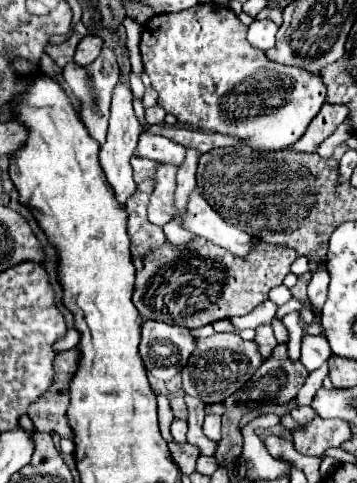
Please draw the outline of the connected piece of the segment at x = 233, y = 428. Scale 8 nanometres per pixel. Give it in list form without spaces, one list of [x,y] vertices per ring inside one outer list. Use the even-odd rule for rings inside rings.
[[[278,344],[272,350],[272,356],[268,358],[268,362],[264,362],[256,374],[252,376],[252,386],[244,386],[240,388],[236,394],[228,396],[222,406],[224,406],[224,414],[222,414],[222,440],[218,442],[218,450],[216,450],[216,460],[220,462],[220,466],[230,464],[232,460],[236,460],[242,450],[240,450],[240,428],[238,422],[240,418],[250,412],[250,410],[258,410],[270,404],[278,404],[278,406],[286,406],[290,400],[294,400],[294,396],[298,394],[298,390],[304,386],[306,378],[308,378],[308,370],[302,366],[302,362],[292,362],[288,356],[288,346],[286,344]]]

